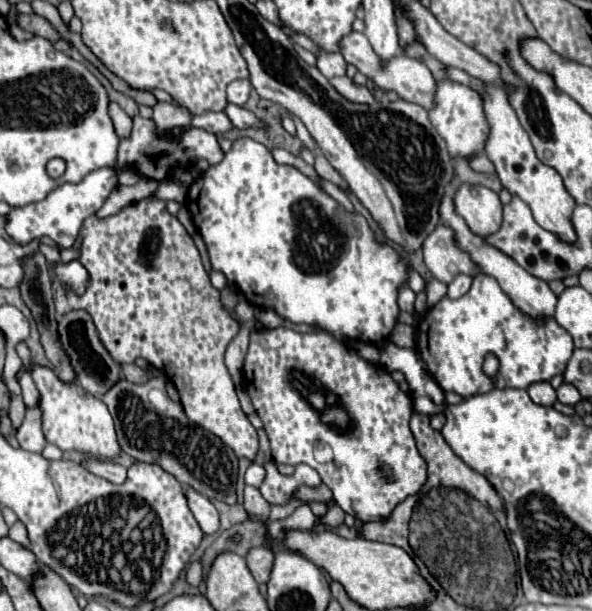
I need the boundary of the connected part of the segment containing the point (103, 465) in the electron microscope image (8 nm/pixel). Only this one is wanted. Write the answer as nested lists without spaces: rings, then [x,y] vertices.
[[[86,459],[86,461],[82,461],[82,465],[90,473],[94,473],[98,477],[104,477],[112,483],[122,483],[126,479],[126,467],[122,467],[114,461],[108,461],[108,459]]]

